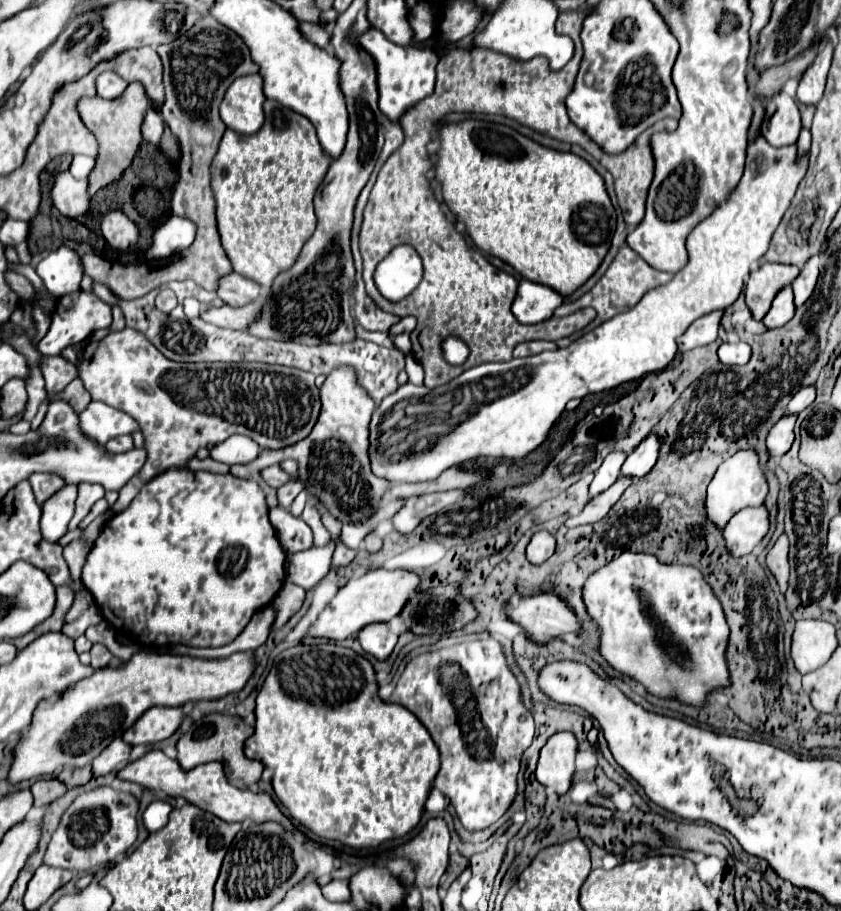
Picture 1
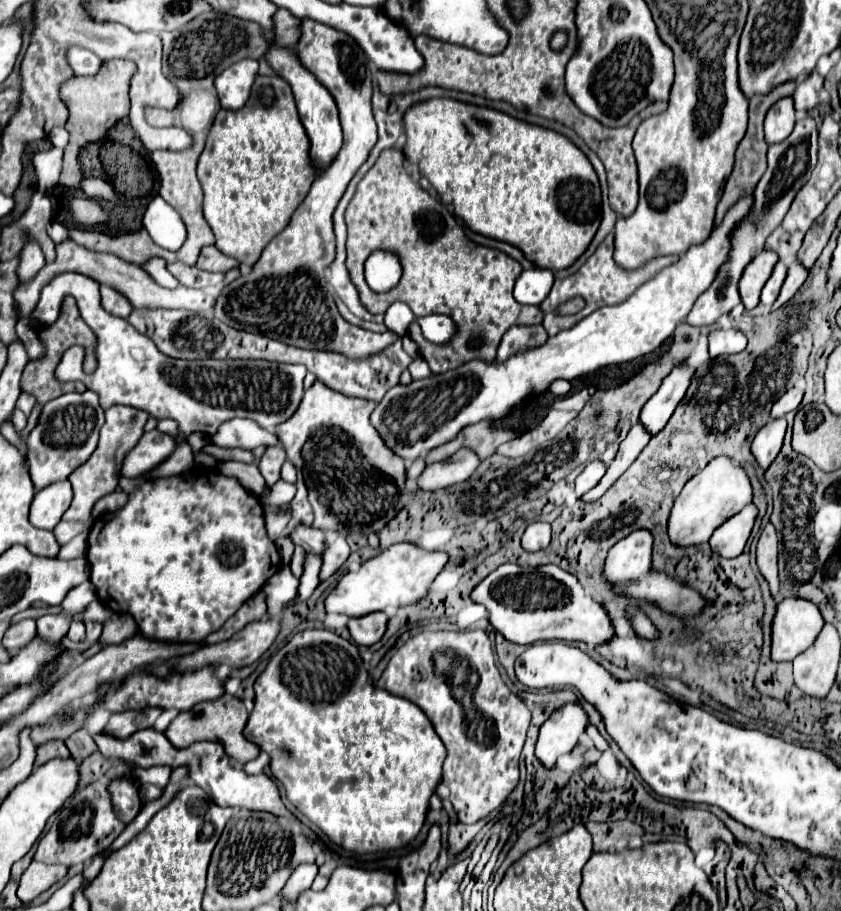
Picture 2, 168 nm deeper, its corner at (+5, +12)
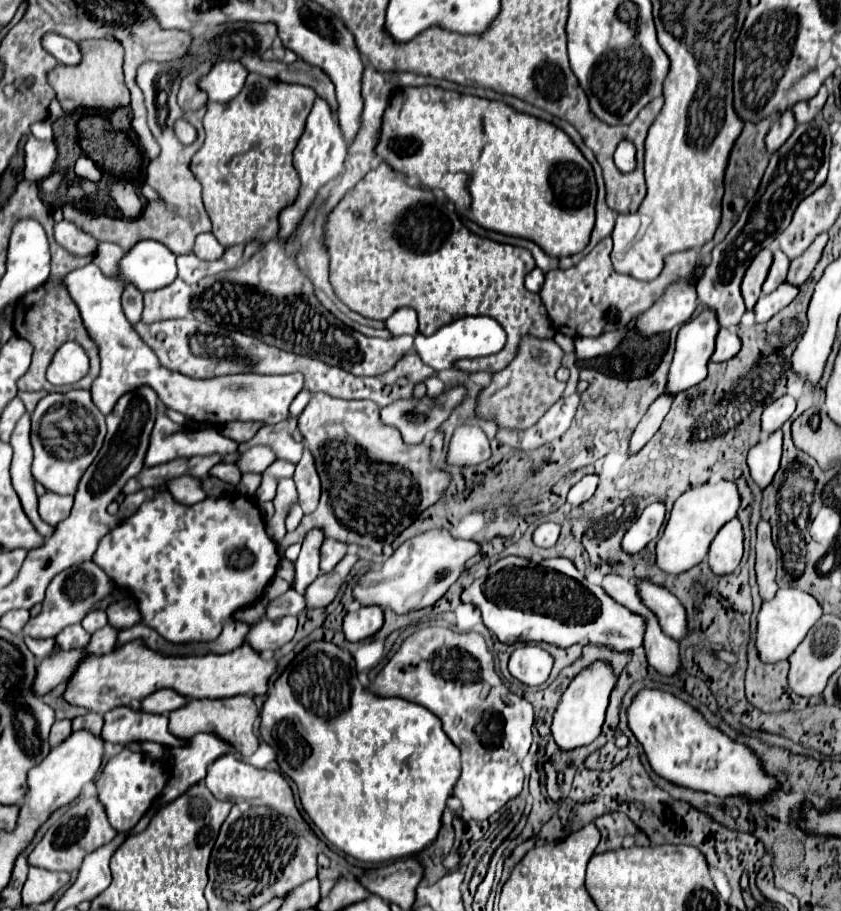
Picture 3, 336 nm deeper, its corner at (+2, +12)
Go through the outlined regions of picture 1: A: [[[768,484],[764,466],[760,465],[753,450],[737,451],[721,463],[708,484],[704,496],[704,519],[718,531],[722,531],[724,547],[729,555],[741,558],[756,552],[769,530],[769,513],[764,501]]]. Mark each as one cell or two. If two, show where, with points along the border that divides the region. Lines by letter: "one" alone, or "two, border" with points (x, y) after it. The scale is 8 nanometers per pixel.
A: two, border (763, 505), (741, 508), (728, 520), (722, 531)

